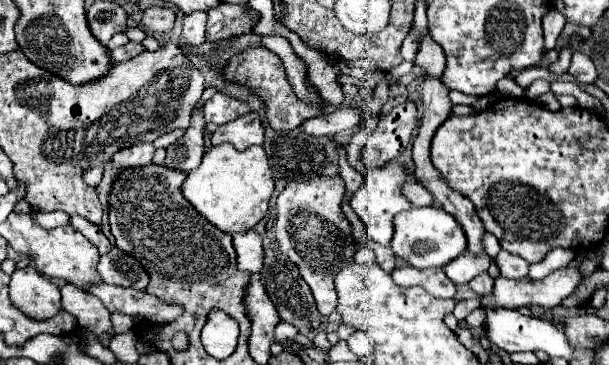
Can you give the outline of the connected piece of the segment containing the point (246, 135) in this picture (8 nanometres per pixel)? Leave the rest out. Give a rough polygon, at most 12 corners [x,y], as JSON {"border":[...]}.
{"border":[[254,112],[220,126],[212,146],[234,144],[240,152],[264,142],[264,128]]}

